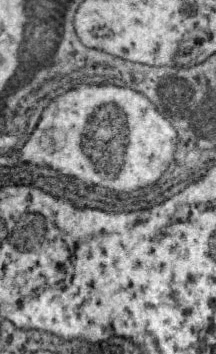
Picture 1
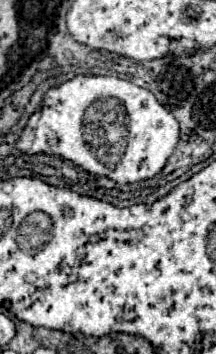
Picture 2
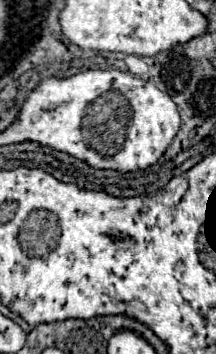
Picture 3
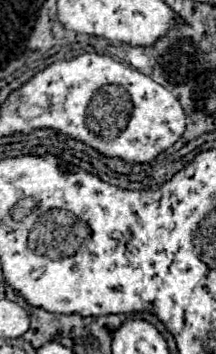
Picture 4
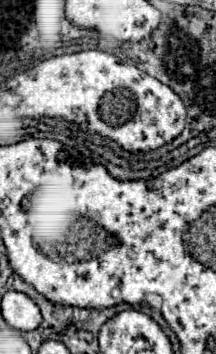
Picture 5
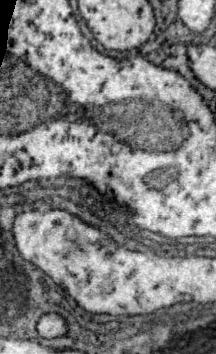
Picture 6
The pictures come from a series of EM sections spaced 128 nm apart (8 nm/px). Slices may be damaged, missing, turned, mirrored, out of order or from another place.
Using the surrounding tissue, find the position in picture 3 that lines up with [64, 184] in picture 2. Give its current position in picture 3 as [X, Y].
[60, 186]

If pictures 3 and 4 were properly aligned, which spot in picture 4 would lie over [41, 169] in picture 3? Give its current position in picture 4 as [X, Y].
[44, 168]

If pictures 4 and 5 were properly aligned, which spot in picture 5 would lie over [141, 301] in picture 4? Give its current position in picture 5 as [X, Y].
[135, 301]

